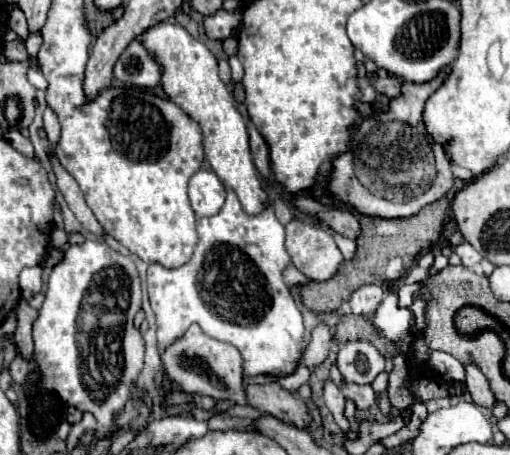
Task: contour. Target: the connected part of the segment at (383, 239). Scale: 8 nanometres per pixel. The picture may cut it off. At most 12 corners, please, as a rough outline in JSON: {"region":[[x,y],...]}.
{"region":[[456,190],[410,218],[358,214],[356,256],[332,280],[298,286],[302,304],[336,312],[356,288],[392,280],[438,240]]}

